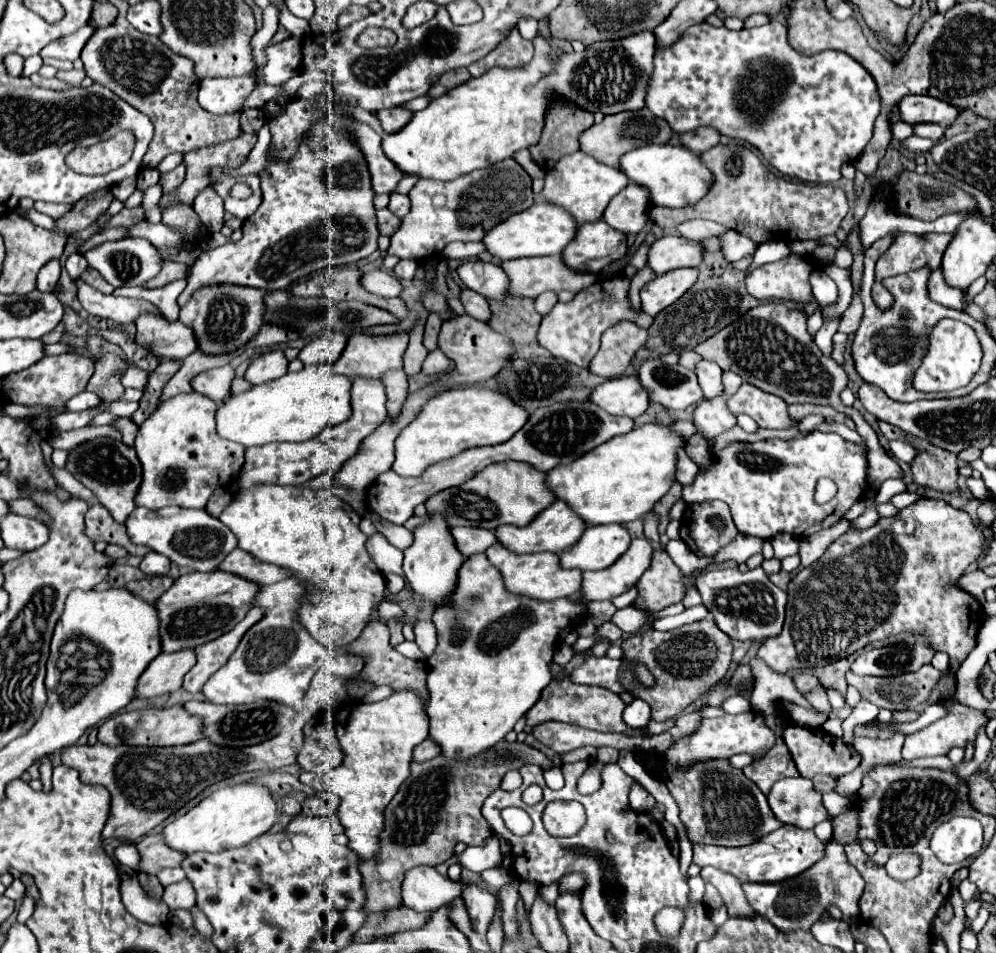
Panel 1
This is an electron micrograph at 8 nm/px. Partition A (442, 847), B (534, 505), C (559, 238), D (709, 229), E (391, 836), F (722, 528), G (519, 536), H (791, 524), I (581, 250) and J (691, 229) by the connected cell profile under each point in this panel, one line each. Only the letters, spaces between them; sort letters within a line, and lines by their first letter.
A E
B
C
D J
F
G
H
I

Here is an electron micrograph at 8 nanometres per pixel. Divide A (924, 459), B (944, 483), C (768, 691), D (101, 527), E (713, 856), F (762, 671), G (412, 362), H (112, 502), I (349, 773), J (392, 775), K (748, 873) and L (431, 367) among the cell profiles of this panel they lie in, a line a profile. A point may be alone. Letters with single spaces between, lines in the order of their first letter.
A B
C F
D
E K
G
H
I J
L

